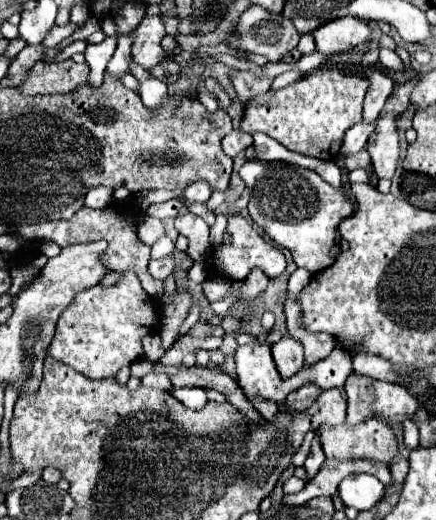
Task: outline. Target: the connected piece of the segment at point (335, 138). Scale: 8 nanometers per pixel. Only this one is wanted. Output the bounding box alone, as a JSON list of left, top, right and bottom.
[240,69,370,161]

